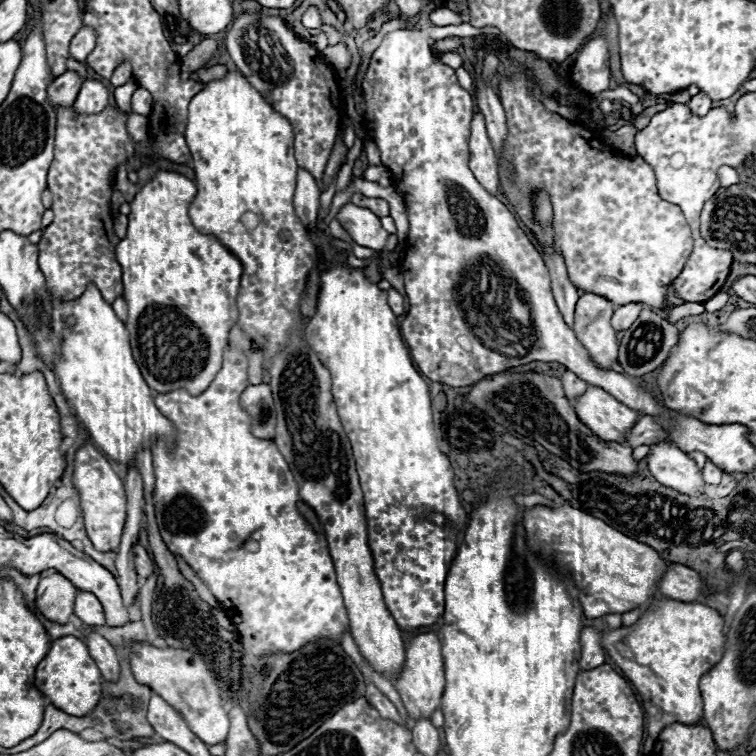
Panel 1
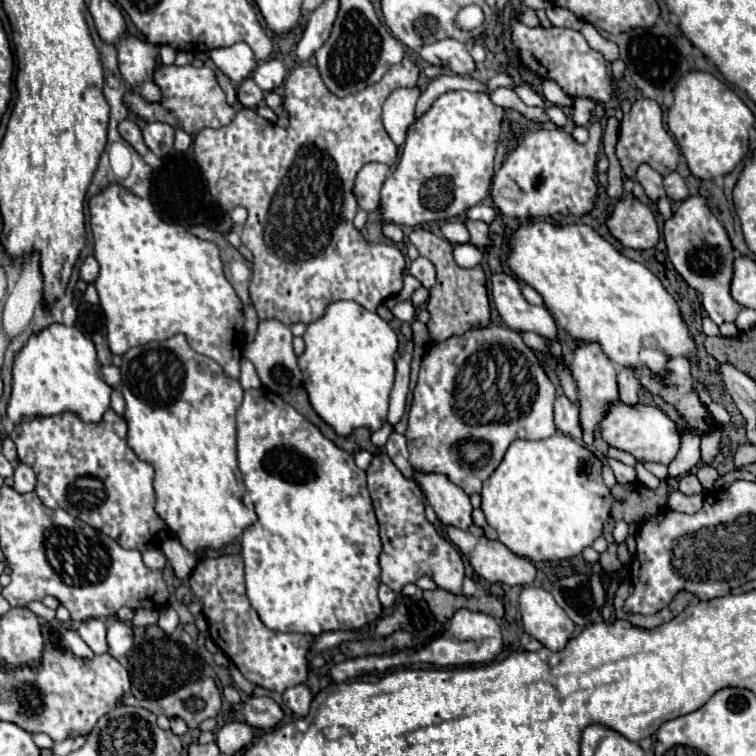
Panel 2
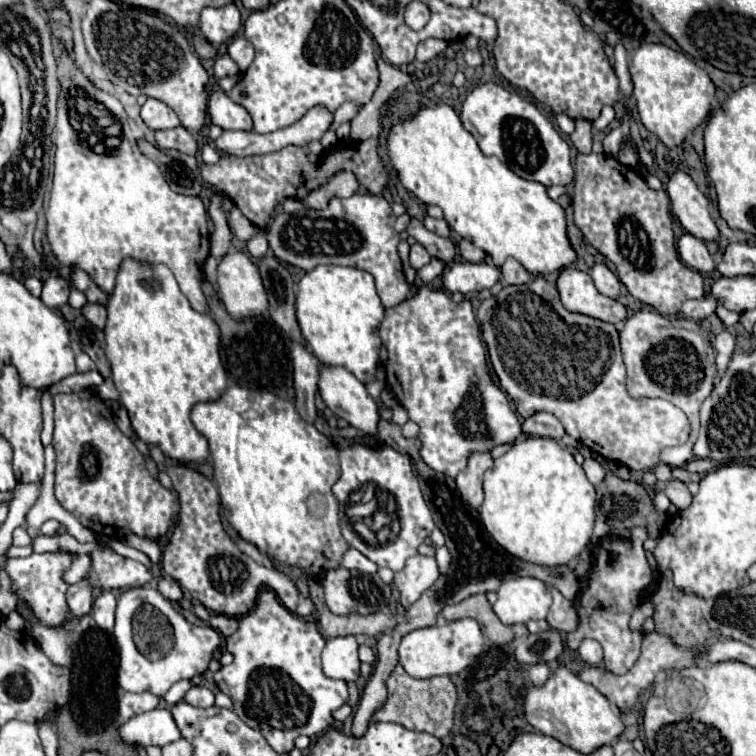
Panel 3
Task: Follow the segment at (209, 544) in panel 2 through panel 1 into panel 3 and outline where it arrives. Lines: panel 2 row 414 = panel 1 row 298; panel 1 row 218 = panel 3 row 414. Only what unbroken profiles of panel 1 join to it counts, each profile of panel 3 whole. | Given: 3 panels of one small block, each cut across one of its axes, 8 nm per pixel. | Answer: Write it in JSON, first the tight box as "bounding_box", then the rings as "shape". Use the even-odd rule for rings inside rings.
{"bounding_box":[106,258,228,464],"shape":[[[126,258],[118,278],[114,294],[108,298],[106,320],[106,358],[112,366],[112,378],[120,392],[120,404],[128,410],[134,434],[148,446],[158,446],[164,456],[178,460],[180,464],[204,464],[208,462],[208,442],[194,428],[190,410],[198,402],[212,402],[220,398],[228,386],[226,370],[220,360],[220,328],[216,322],[192,310],[188,298],[180,292],[178,282],[166,266],[148,266]],[[144,280],[158,280],[160,290],[146,288]]]}

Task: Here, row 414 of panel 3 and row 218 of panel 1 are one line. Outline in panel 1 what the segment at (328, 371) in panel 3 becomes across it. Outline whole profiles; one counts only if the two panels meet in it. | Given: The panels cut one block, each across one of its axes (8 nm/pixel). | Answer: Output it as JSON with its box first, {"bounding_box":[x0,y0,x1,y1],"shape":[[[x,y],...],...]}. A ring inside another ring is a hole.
{"bounding_box":[336,204,390,252],"shape":[[[346,204],[336,214],[336,220],[352,236],[352,240],[356,244],[378,250],[378,252],[384,250],[390,234],[382,228],[380,218],[374,212],[370,212],[368,208]]]}

